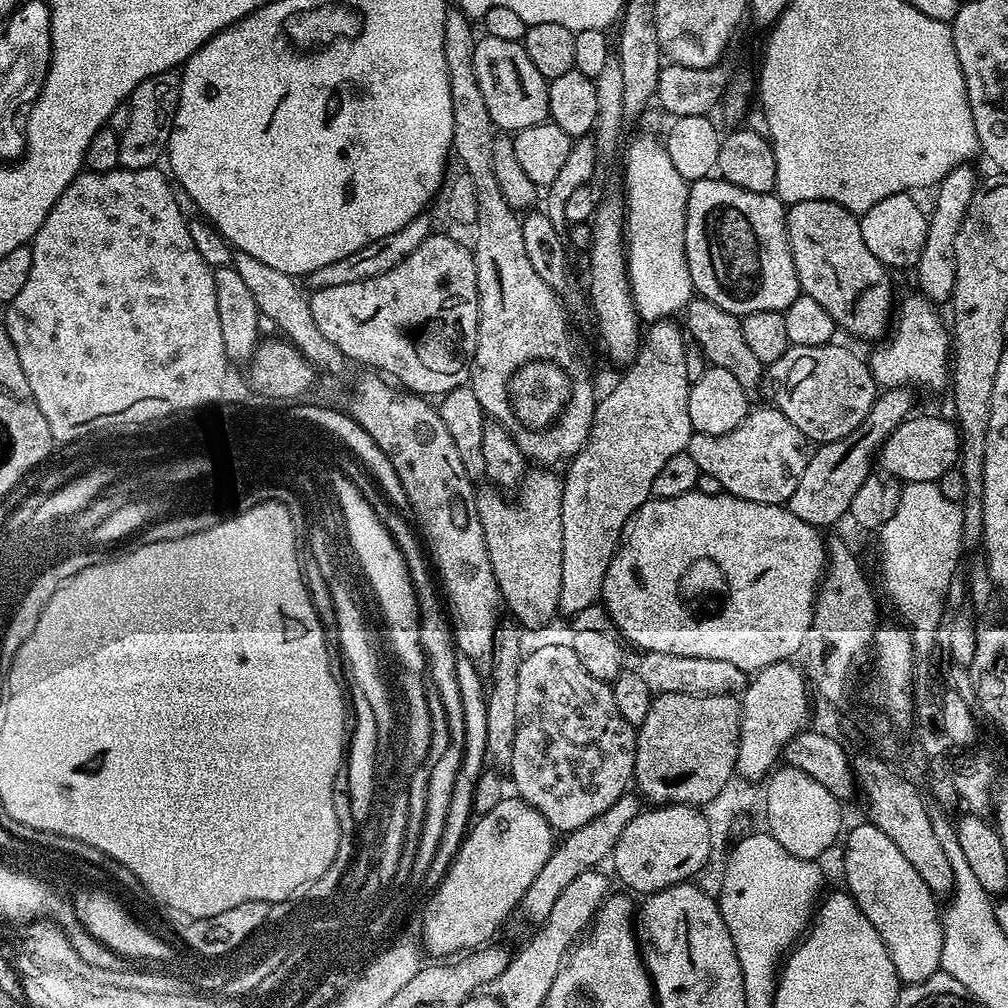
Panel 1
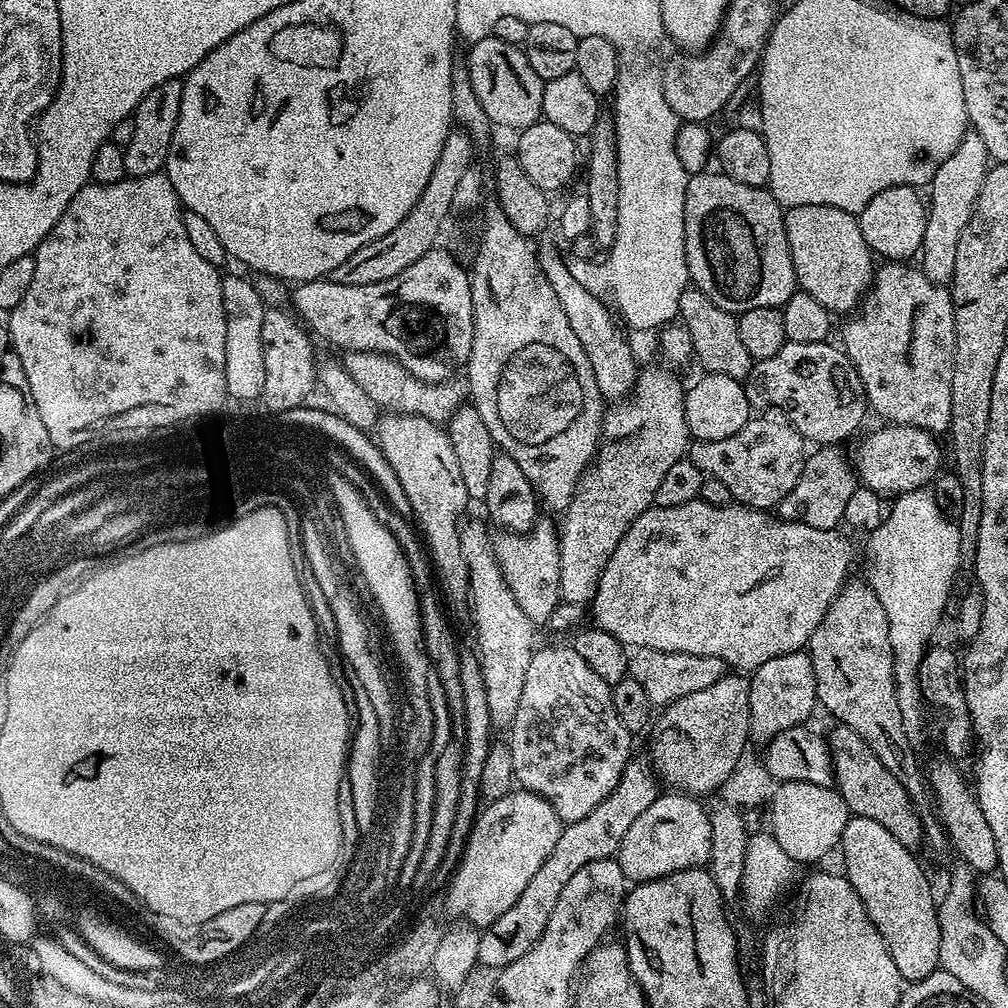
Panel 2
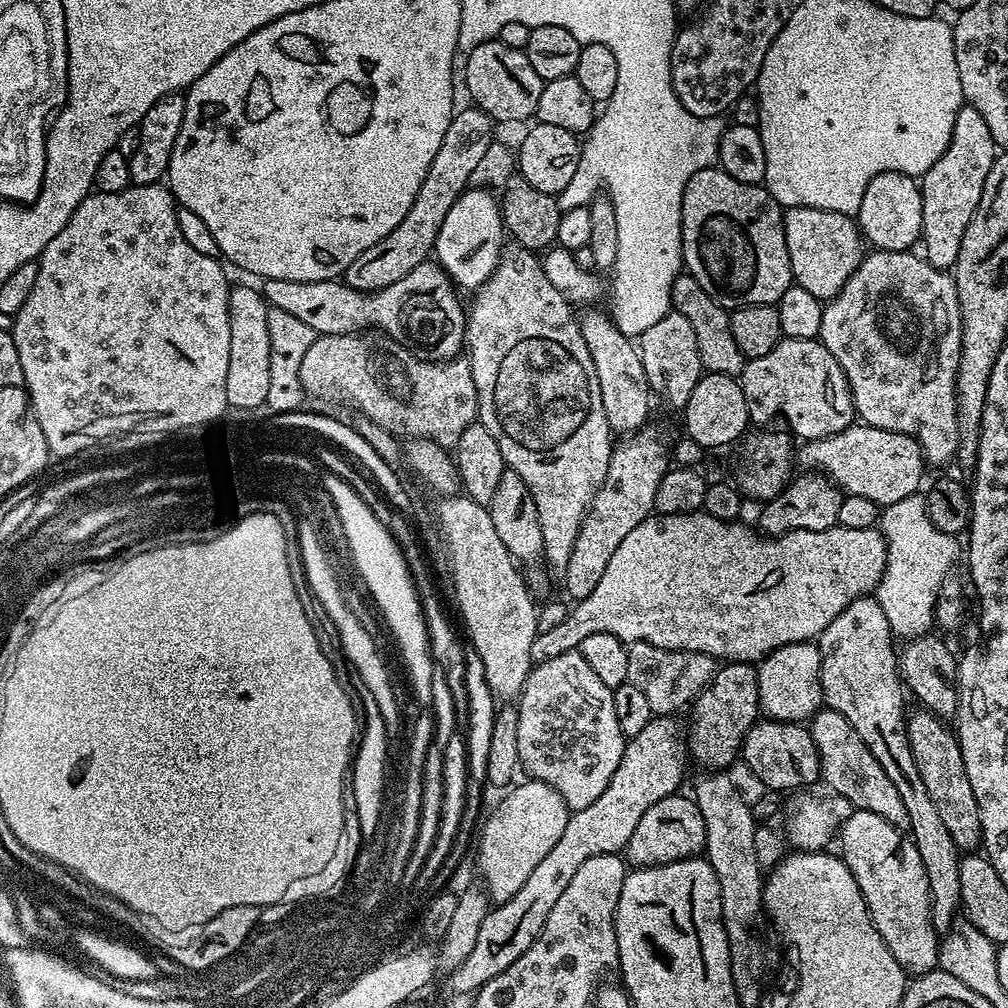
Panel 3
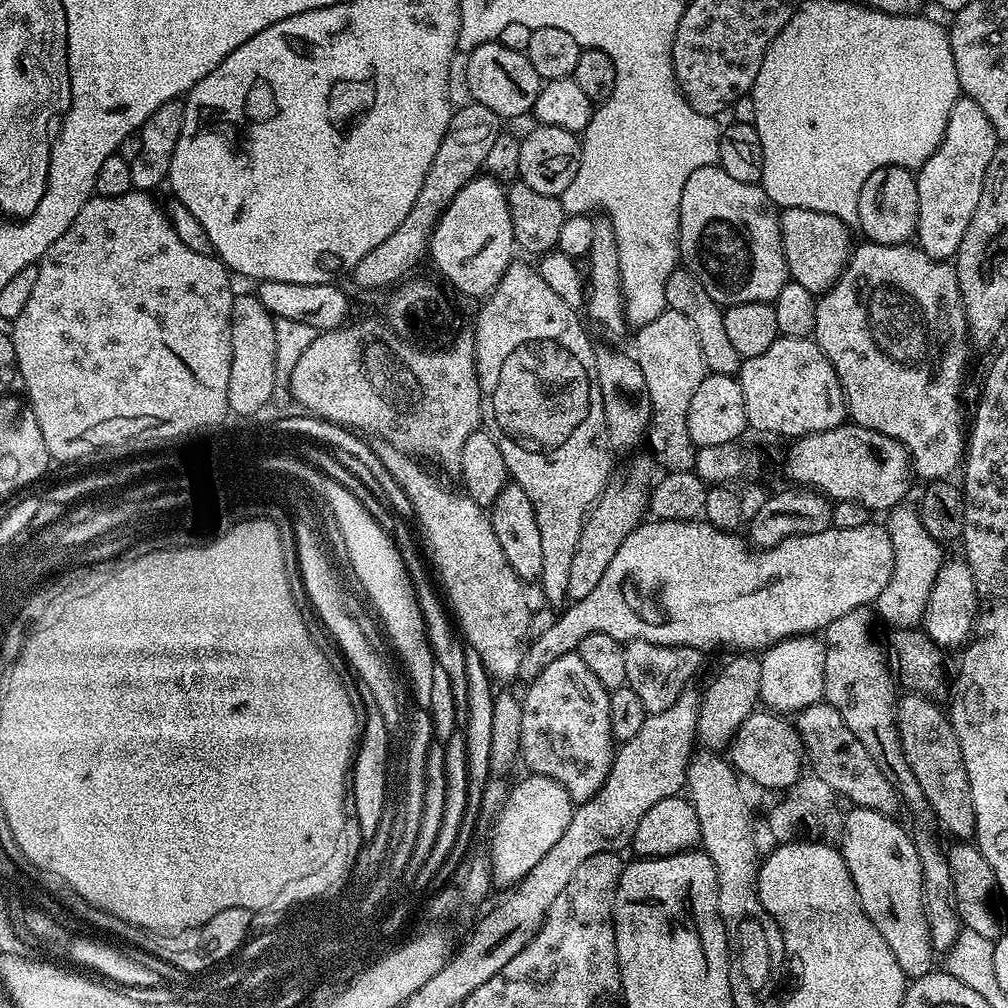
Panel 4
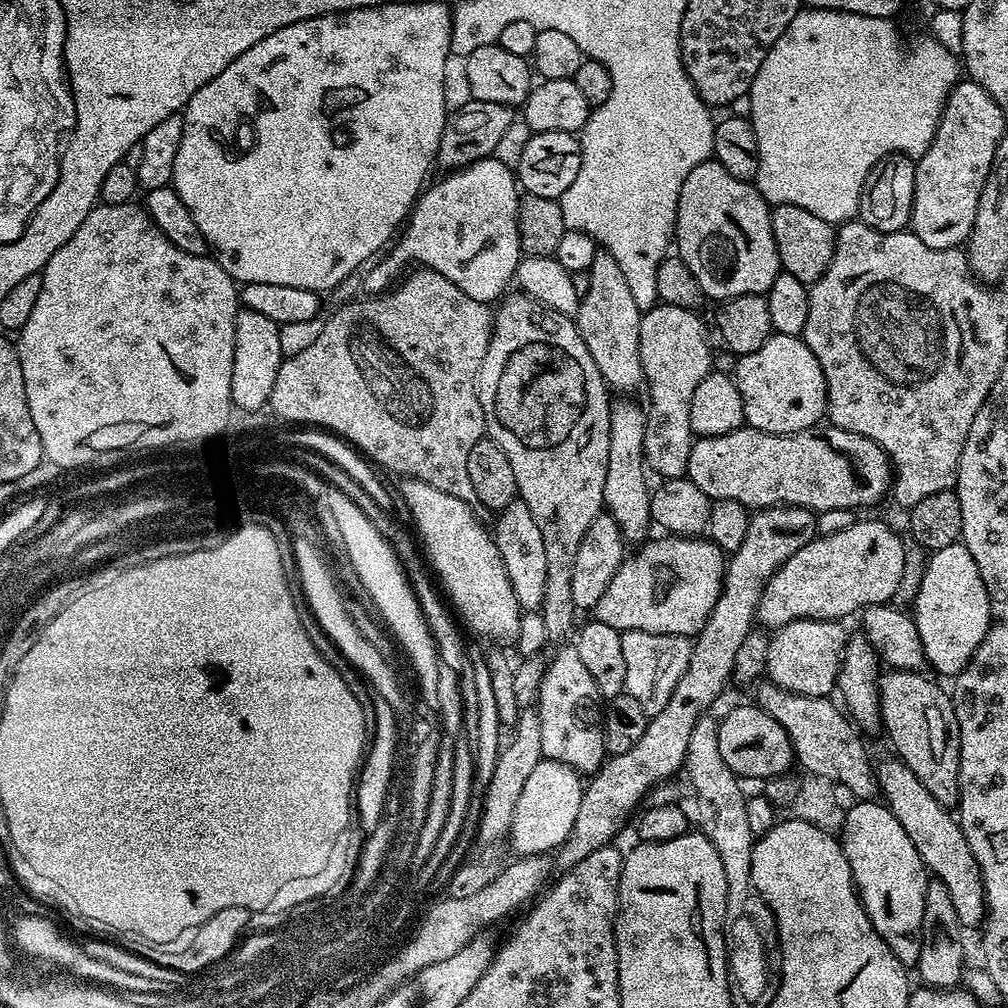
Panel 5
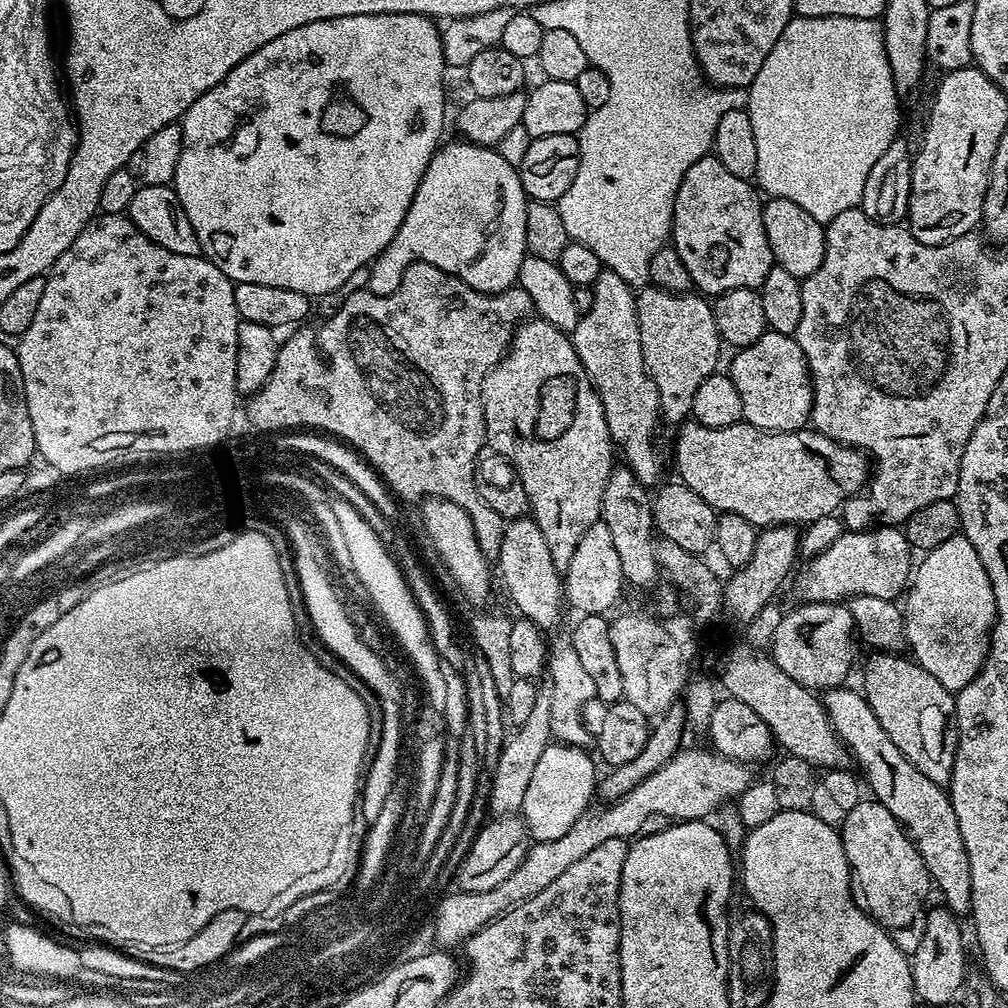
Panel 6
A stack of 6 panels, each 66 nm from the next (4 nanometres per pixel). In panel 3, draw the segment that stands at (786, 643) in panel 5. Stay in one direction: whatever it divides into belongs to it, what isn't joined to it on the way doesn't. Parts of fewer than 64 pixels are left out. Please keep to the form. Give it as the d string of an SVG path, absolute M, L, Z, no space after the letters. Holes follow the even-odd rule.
M815 643L791 644L774 650L756 668L759 707L773 720L804 722L821 711L824 704L820 681L820 649Z

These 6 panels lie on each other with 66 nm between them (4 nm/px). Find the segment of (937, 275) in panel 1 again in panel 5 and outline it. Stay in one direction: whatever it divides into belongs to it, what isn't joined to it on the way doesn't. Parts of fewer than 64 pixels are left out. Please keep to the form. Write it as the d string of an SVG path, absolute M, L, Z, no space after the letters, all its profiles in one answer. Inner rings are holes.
M971 78L961 79L954 85L936 127L934 142L930 142L928 149L916 160L910 231L918 238L922 238L926 246L959 248L967 241L974 226L974 214L978 214L978 198L990 174L990 166L994 162L998 142L1006 134L1004 124L1006 124L1006 118L998 102L994 102L994 98L990 98L990 94L982 90L982 86L975 84Z

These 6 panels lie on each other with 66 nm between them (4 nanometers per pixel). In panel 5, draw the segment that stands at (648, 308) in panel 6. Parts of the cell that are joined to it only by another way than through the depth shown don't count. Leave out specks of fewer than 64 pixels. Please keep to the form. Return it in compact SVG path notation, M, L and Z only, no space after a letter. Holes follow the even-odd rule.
M657 303L655 308L649 308L647 311L641 315L640 318L640 361L644 367L644 378L646 381L646 389L652 395L652 409L649 407L646 412L646 419L644 425L646 426L646 434L644 435L644 463L653 473L657 472L657 477L663 478L665 480L678 480L681 479L687 473L688 470L688 459L690 458L690 450L692 449L692 442L694 439L694 433L692 427L690 426L690 418L688 417L687 407L682 406L682 396L676 393L676 388L672 384L680 384L688 376L688 364L708 364L711 365L714 360L714 351L708 345L708 328L706 325L700 321L699 311L693 310L691 308L683 308L682 306L670 306L669 304Z

